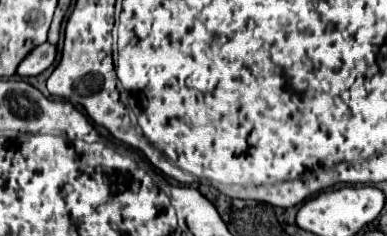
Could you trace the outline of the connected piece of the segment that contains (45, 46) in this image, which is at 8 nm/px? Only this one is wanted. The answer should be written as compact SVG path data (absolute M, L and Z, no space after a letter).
M42 43L24 57L24 61L16 69L16 75L20 75L20 77L40 75L54 63L54 57L56 57L56 47L50 43Z

